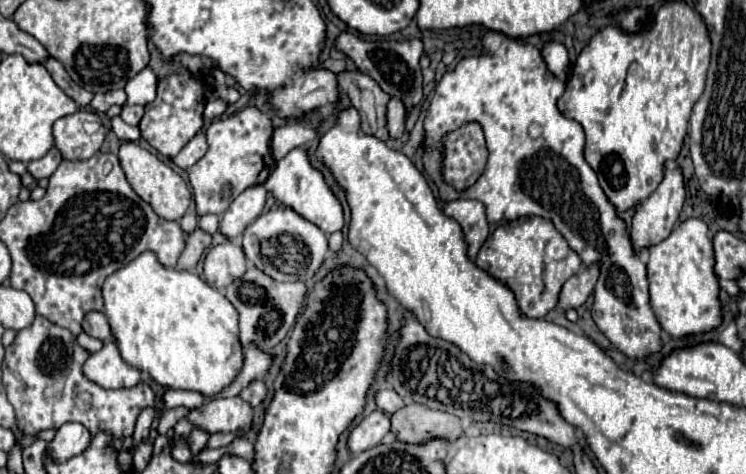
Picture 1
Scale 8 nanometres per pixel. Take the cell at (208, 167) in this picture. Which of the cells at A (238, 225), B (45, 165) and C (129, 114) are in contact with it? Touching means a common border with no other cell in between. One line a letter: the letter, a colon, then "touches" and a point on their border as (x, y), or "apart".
A: touches (239, 195)
B: apart
C: apart

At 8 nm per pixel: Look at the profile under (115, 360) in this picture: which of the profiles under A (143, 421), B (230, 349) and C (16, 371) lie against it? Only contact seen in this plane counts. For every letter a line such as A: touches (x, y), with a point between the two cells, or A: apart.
A: apart
B: touches (127, 361)
C: touches (105, 387)

